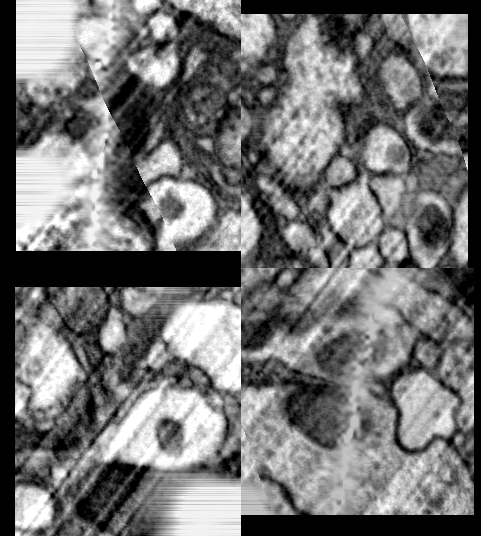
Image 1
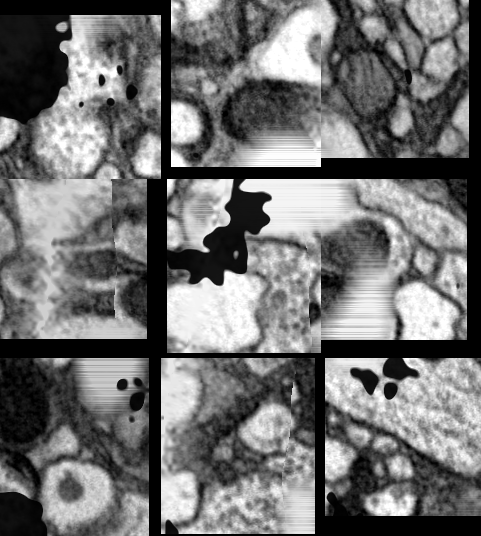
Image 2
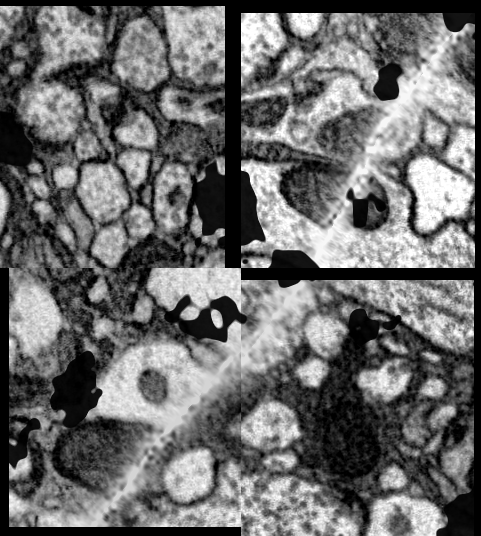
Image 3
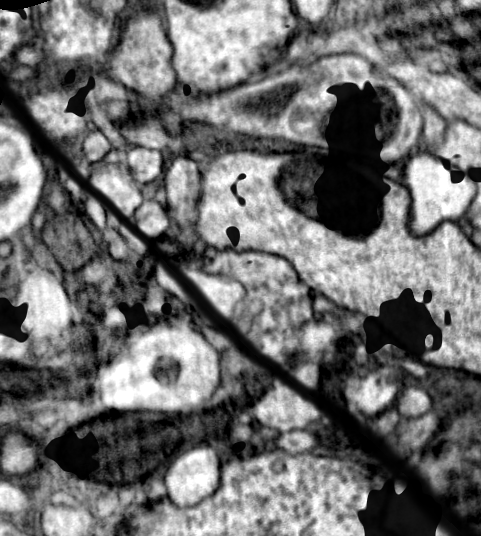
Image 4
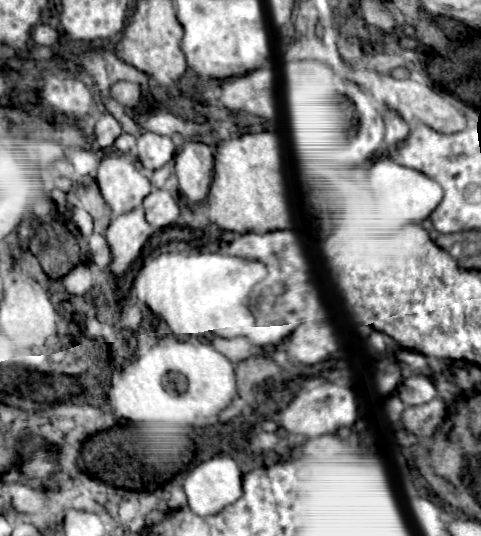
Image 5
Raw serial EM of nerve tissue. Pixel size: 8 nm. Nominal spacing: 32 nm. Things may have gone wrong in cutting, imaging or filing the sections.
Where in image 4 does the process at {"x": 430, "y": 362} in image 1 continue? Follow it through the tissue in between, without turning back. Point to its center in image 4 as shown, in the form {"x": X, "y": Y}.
{"x": 434, "y": 125}

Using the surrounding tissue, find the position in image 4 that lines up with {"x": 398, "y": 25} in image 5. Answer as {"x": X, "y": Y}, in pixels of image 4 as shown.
{"x": 435, "y": 19}

